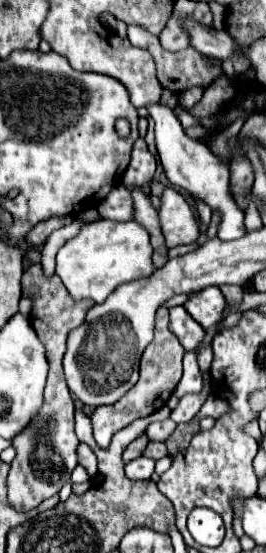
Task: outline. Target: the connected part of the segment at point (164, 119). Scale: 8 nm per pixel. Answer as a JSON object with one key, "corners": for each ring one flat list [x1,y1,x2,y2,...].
{"corners":[[155,102,147,106,151,118,155,120,155,142,157,142,157,154,159,160,163,164,163,170,169,178,169,182,177,188,187,190,195,200,205,200,205,204,211,206,213,212,221,214,219,226,217,226,217,238,219,240,237,240,243,234,247,234,243,218,245,212,237,206,231,186,229,186,229,170,209,152,209,148,193,138,189,138,183,128,181,122,175,118,173,110,169,110,167,106]]}

